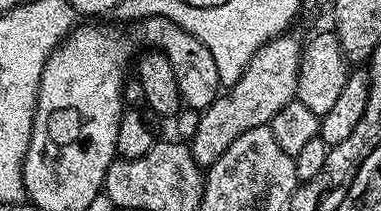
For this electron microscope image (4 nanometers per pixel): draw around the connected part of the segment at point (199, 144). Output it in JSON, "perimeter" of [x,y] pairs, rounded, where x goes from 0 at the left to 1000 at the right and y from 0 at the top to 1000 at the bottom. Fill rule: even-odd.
{"perimeter":[[[743,166],[719,175],[672,261],[661,261],[656,313],[630,355],[619,398],[601,408],[559,483],[528,521],[520,597],[509,611],[509,668],[496,673],[499,725],[517,782],[546,791],[598,716],[609,659],[619,640],[640,640],[640,621],[661,621],[661,602],[706,592],[709,569],[759,479],[774,474],[782,303],[793,275],[790,190]]]}

